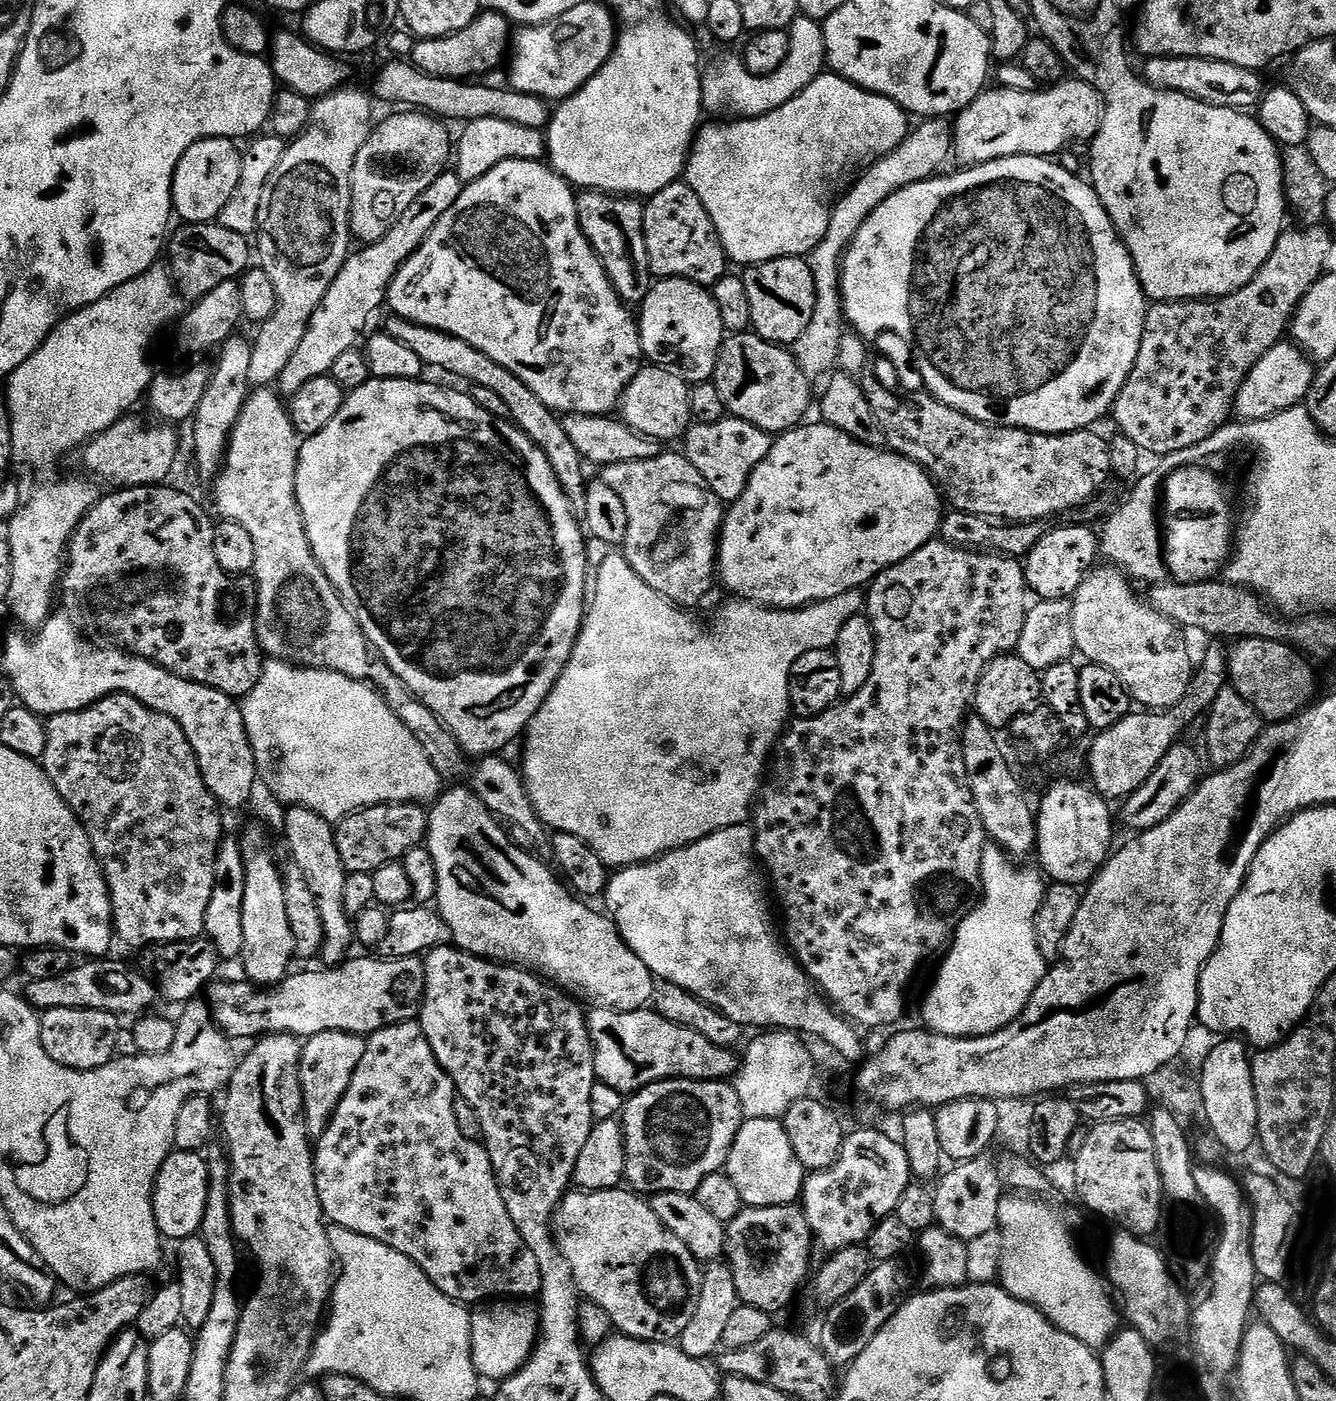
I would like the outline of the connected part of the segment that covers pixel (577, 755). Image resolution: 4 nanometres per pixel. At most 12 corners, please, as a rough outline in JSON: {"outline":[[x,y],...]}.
{"outline":[[595,569],[526,729],[545,825],[629,868],[745,823],[860,590],[709,624]]}

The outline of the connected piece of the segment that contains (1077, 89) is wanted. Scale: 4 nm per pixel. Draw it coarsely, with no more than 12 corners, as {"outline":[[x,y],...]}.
{"outline":[[1085,80],[992,86],[955,117],[964,166],[1095,140]]}

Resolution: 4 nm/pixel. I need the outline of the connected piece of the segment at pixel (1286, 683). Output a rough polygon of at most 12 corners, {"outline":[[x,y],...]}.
{"outline":[[1240,638],[1228,680],[1261,721],[1313,703],[1311,663],[1283,640]]}

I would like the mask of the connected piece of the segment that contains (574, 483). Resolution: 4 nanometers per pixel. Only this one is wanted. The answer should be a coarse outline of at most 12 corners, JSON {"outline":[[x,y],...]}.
{"outline":[[389,315],[386,334],[486,386],[546,454],[577,517],[589,481],[563,419],[522,378],[442,330]]}

